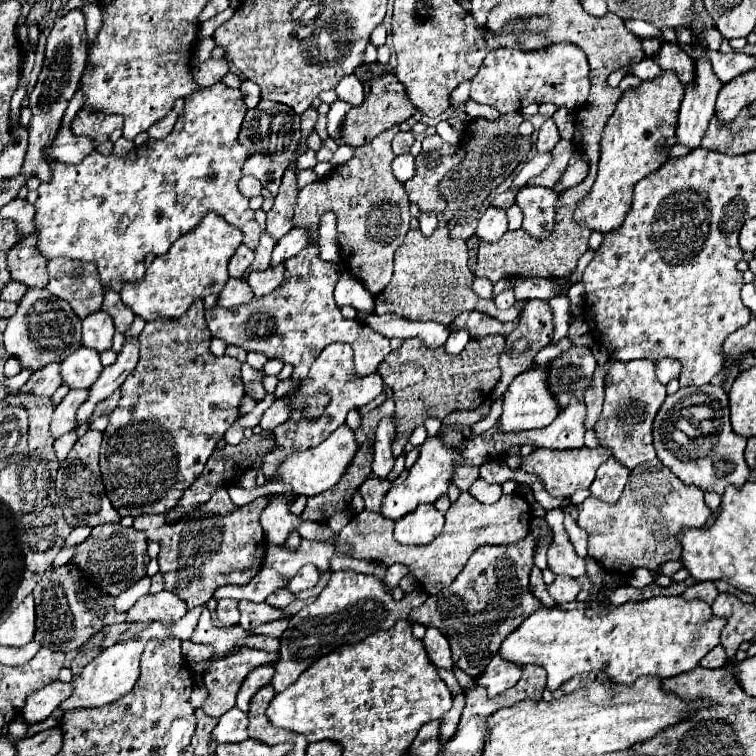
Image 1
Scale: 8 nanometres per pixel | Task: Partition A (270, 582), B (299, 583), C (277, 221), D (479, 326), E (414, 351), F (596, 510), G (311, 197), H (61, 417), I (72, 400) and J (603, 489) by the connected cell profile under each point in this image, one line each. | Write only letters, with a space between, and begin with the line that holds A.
A
B
C
D
E
F
G
H I
J

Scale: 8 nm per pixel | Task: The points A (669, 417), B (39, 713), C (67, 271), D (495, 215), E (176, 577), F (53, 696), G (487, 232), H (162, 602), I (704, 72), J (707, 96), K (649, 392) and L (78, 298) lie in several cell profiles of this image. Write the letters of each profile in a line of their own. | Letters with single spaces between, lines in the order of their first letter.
A
B F
C L
D G
E
H
I J
K

